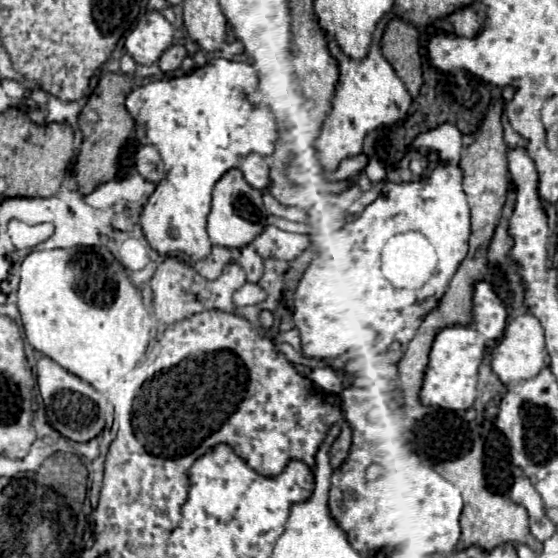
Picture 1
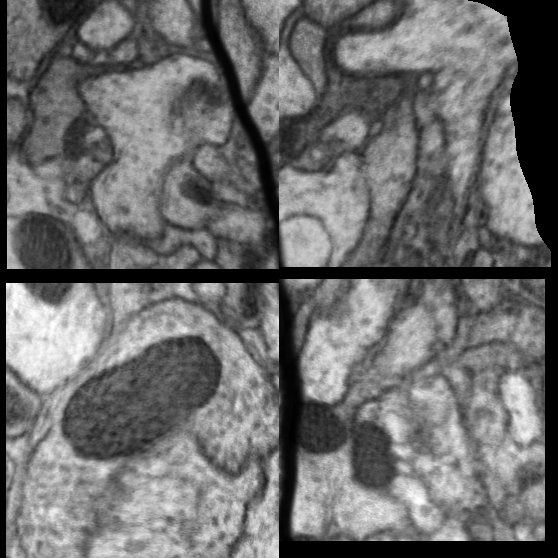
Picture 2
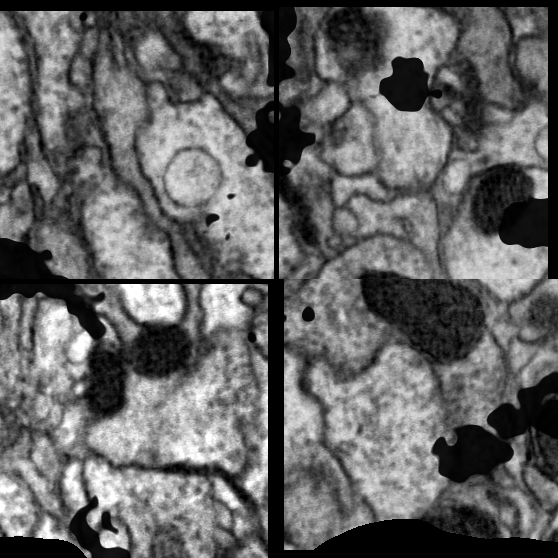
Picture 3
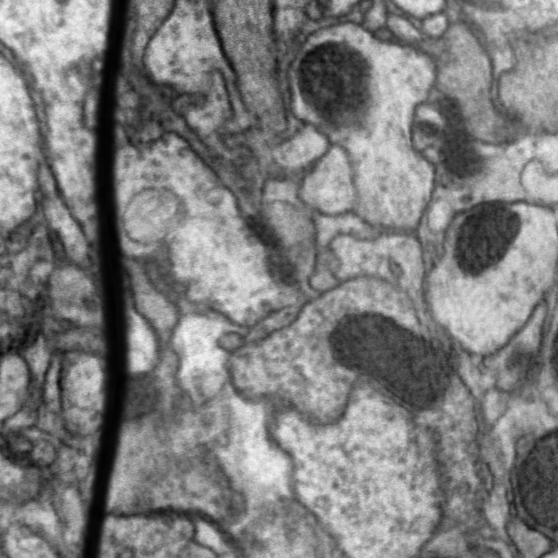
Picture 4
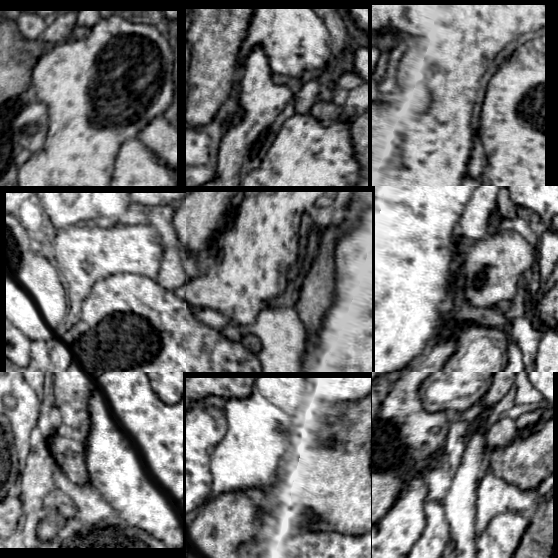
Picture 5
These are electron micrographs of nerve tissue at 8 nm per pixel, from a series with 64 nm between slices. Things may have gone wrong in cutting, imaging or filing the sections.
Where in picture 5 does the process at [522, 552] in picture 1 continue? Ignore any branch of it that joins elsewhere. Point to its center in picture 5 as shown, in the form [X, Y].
[426, 551]

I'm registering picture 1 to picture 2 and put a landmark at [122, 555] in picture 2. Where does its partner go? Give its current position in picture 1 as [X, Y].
[188, 553]

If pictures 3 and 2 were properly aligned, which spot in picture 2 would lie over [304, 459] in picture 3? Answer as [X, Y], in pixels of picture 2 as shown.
[261, 554]

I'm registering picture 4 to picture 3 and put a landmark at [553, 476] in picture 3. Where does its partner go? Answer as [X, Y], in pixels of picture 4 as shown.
[535, 526]

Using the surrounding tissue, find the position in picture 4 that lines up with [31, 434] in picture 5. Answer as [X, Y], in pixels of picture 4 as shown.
[498, 467]

